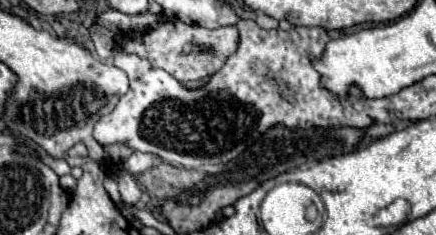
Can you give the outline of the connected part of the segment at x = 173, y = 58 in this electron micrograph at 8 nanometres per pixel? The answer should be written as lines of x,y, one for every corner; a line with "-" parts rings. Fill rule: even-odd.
170,18
162,22
158,28
148,30
144,34
128,32
120,36
120,48
128,54
136,54
150,62
152,68
162,68
172,74
180,82
200,80
204,76
214,74
224,66
228,56
238,46
238,28
236,26
222,26
216,30
208,30
196,24
184,24
178,18

